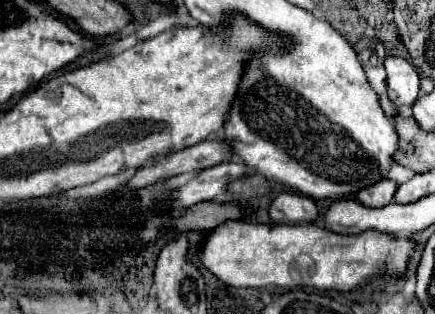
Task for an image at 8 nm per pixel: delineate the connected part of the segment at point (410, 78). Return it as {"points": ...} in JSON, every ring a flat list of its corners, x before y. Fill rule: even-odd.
{"points":[[389,55,385,59,389,99,397,107,411,107,419,95,419,75,415,67,403,57]]}

